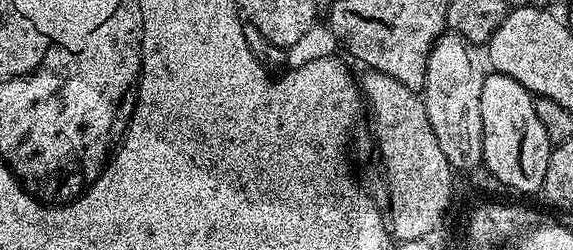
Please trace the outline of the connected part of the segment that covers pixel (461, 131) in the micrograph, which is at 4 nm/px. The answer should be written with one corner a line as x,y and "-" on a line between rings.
453,31
440,36
429,53
425,87
422,90
432,131
435,132
450,165
460,173
468,173
483,162
480,96
486,65
477,49
479,48
473,42

